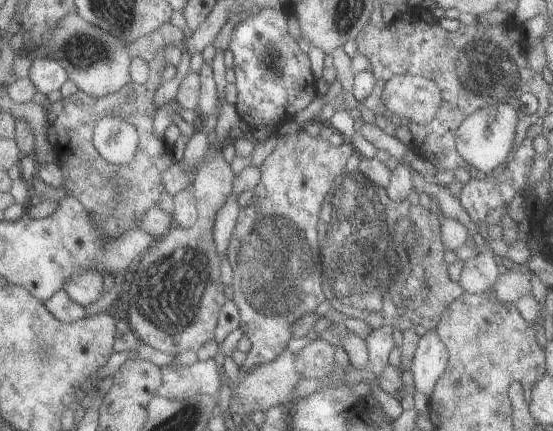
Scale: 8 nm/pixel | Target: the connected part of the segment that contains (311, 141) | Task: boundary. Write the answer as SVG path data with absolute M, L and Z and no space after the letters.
M302 128L288 135L276 135L276 146L265 157L265 159L258 166L260 170L260 179L253 188L253 195L249 205L242 206L239 209L234 229L232 230L228 247L226 248L227 260L232 268L232 302L238 308L239 322L238 327L242 330L243 336L247 337L250 342L249 350L246 352L245 360L241 365L241 370L246 371L254 366L263 364L264 362L273 360L276 356L279 356L281 352L285 350L285 346L291 336L291 327L295 320L299 319L305 313L313 313L315 308L325 300L321 290L319 290L319 284L321 284L321 264L317 264L317 238L315 238L315 224L318 221L318 213L321 208L322 201L328 195L329 188L332 187L333 179L345 172L344 166L346 160L354 153L352 144L346 140L343 144L332 145L328 140L324 140L319 135L309 136Z

